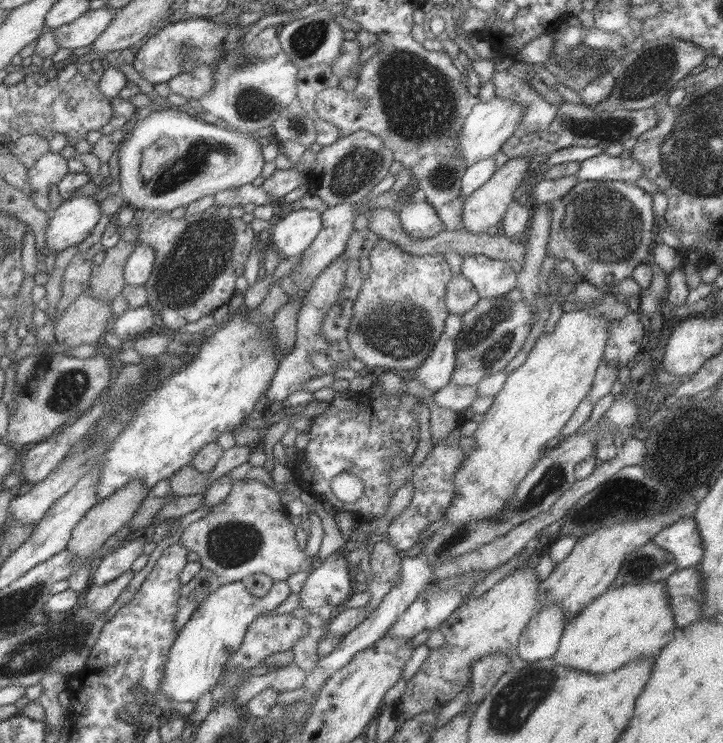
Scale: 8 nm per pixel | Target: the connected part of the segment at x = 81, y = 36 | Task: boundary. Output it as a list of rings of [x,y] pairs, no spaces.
[[[108,7],[95,10],[88,8],[74,21],[53,29],[53,35],[59,49],[71,51],[90,46],[96,37],[107,28],[113,18],[113,11]]]

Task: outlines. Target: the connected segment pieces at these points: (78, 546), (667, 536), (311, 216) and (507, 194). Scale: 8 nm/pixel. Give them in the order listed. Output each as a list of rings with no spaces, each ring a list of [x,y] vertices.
[[[131,480],[125,486],[117,488],[115,492],[111,492],[105,500],[96,502],[85,515],[77,521],[77,525],[71,532],[69,542],[67,542],[66,550],[72,555],[72,574],[66,578],[68,589],[80,594],[89,582],[89,571],[94,565],[90,566],[93,557],[101,548],[102,545],[112,536],[115,535],[123,526],[131,520],[135,511],[141,504],[142,500],[151,496],[151,488],[147,488],[141,480]]]
[[[693,518],[679,519],[663,528],[655,537],[655,547],[672,555],[677,569],[695,567],[703,556],[701,537],[699,537]]]
[[[300,208],[290,211],[271,226],[269,244],[280,258],[301,254],[321,229],[321,216],[315,209]]]
[[[523,156],[509,158],[477,191],[471,192],[467,198],[464,198],[463,205],[461,205],[461,226],[463,229],[471,234],[481,234],[485,233],[487,228],[495,226],[503,218],[509,203],[514,199],[513,192],[522,187],[522,178],[528,170],[528,166],[529,160]]]

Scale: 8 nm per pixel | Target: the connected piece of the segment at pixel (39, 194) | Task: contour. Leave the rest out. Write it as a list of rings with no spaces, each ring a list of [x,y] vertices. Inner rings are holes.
[[[47,151],[39,156],[35,165],[27,169],[27,181],[29,189],[33,190],[33,195],[28,194],[34,206],[45,212],[49,210],[49,200],[47,195],[50,187],[56,186],[67,174],[67,160],[59,153]]]

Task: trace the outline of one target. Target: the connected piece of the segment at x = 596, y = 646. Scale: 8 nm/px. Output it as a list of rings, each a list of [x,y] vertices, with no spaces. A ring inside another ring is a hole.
[[[641,582],[624,584],[620,588],[611,586],[591,600],[575,618],[564,625],[559,639],[557,651],[551,657],[552,662],[567,666],[571,670],[587,672],[587,674],[607,674],[631,660],[641,660],[643,656],[657,656],[659,650],[673,640],[673,612],[669,610],[669,596],[665,592],[664,582]]]

